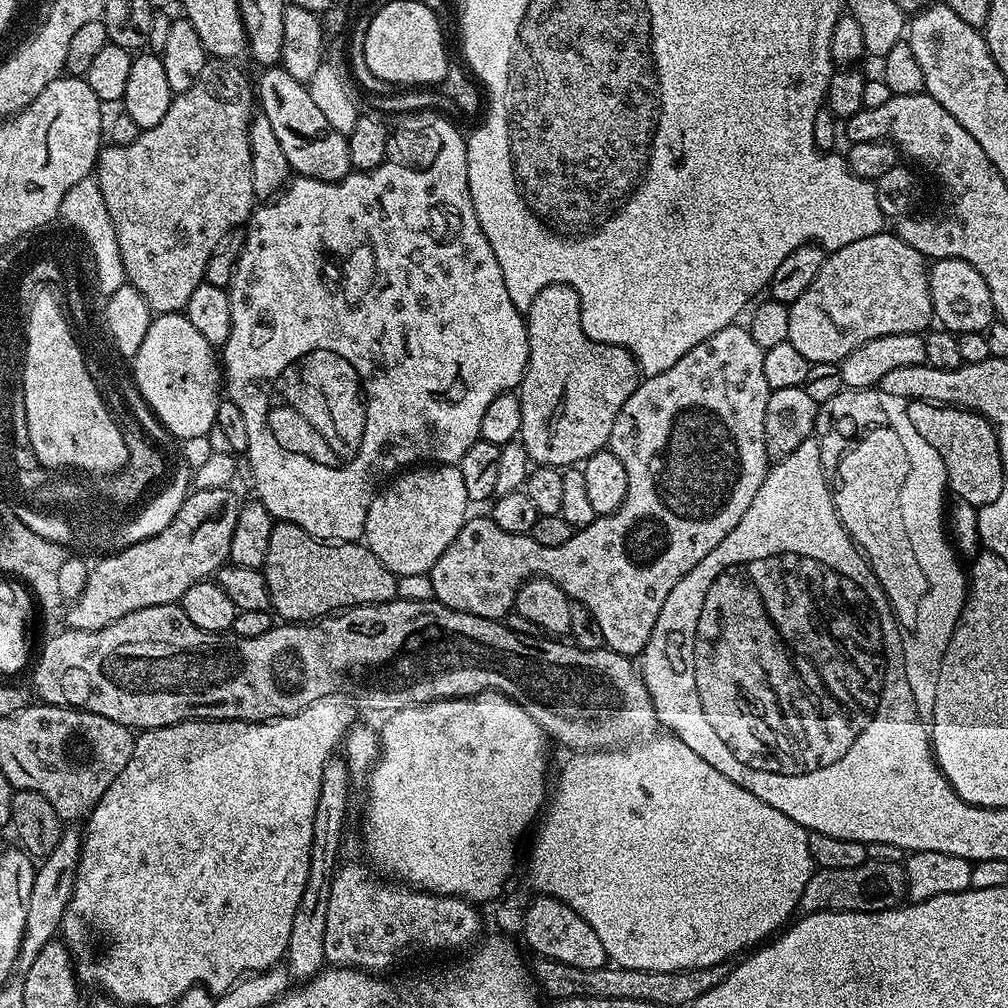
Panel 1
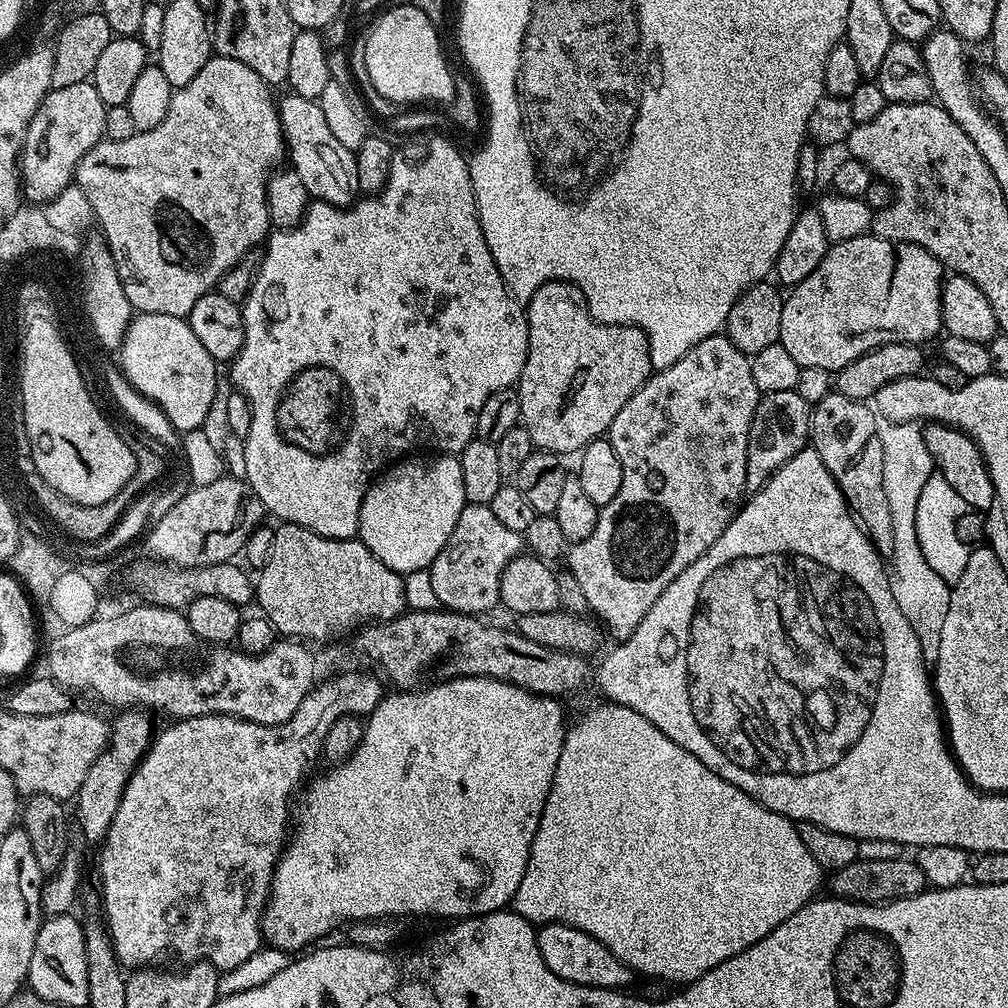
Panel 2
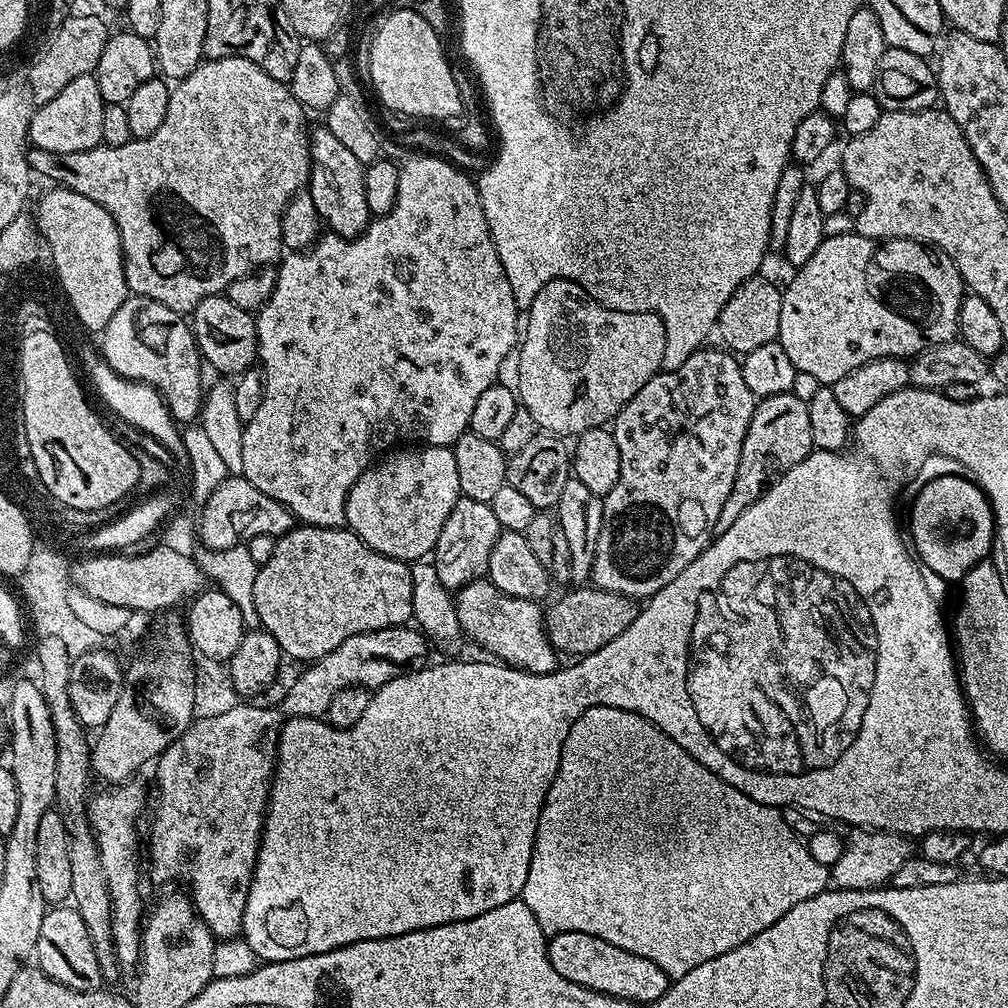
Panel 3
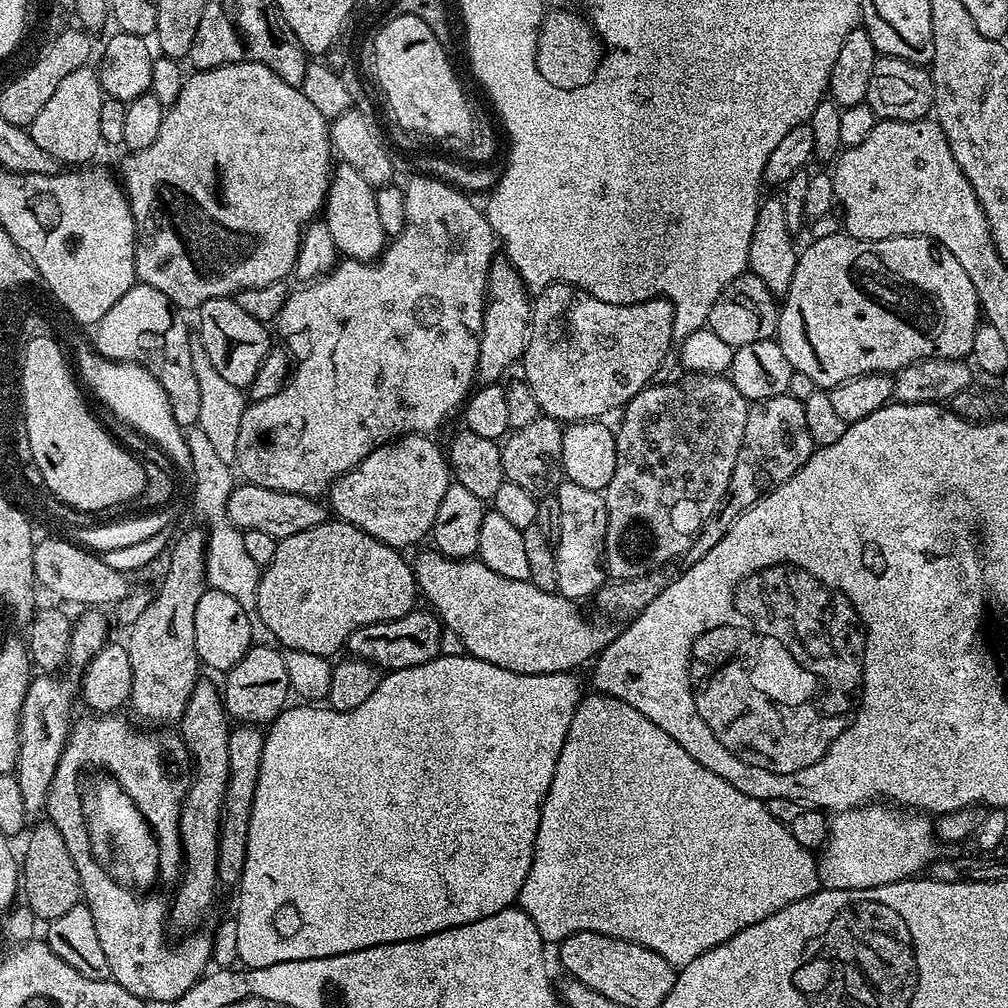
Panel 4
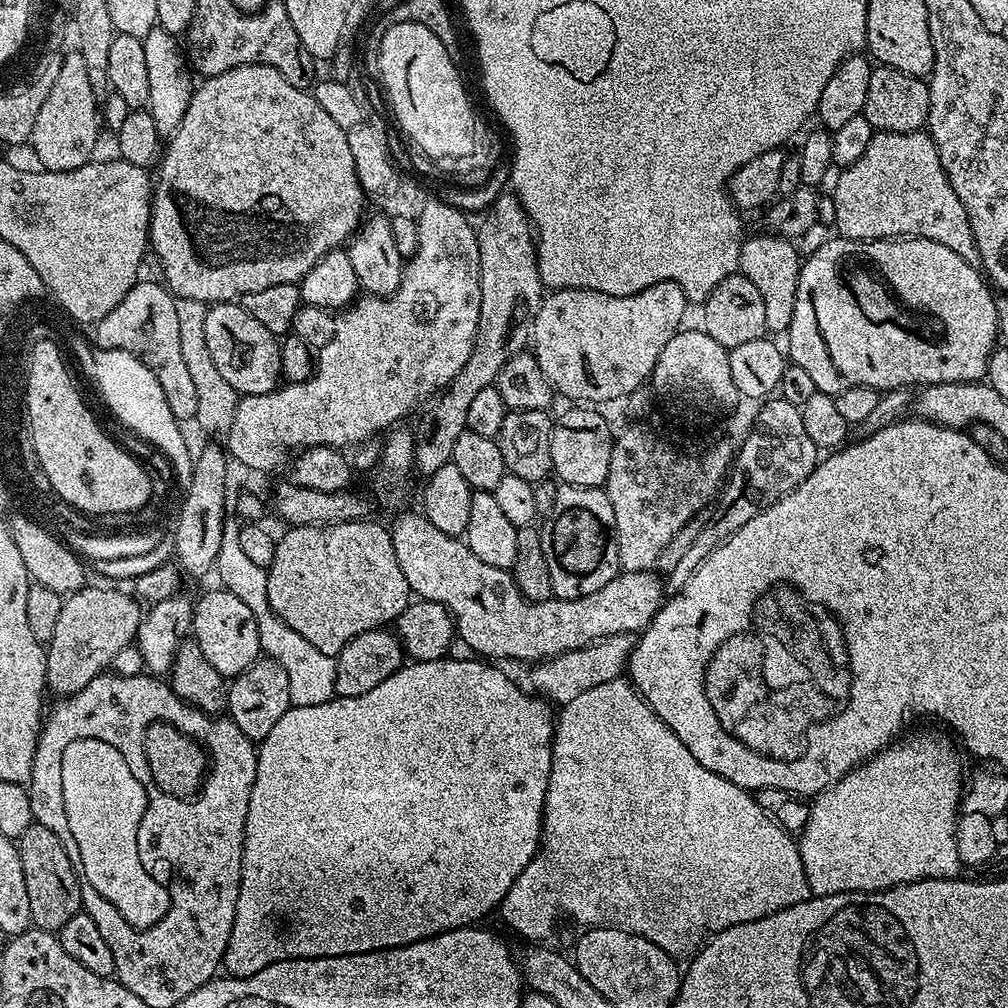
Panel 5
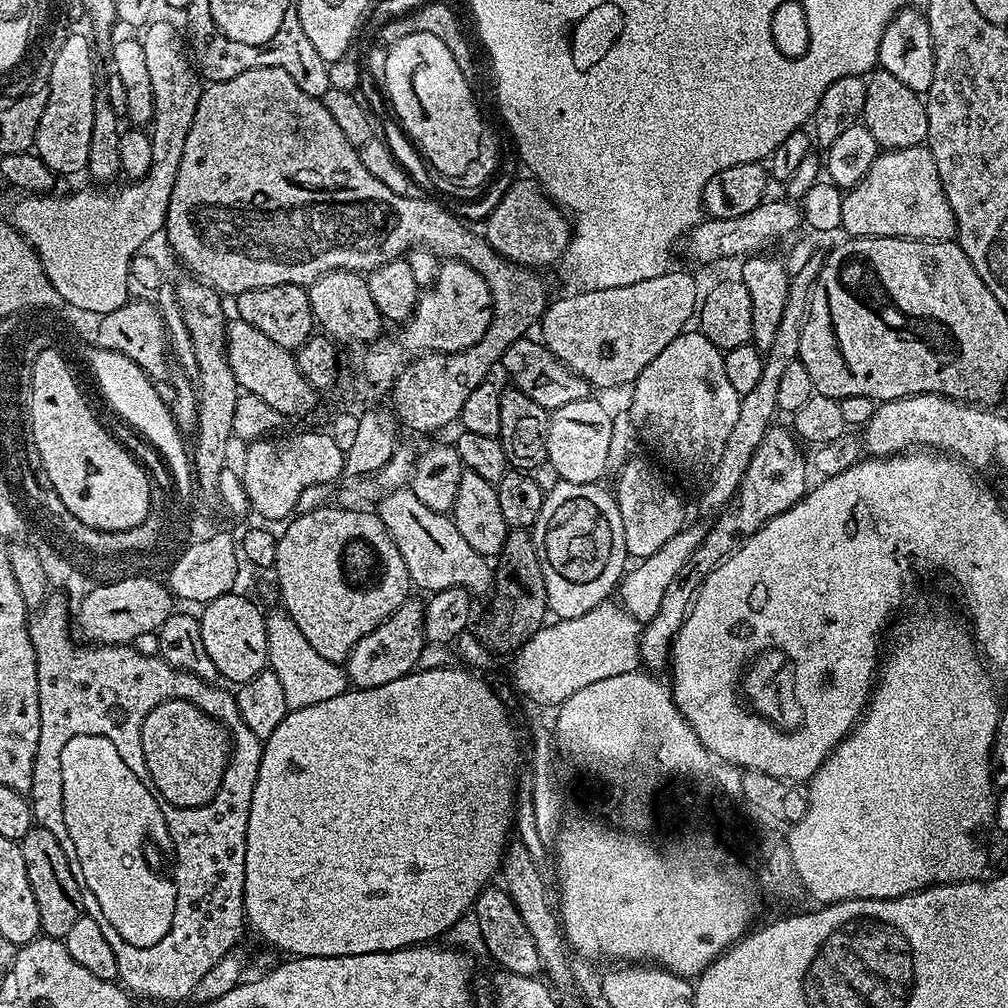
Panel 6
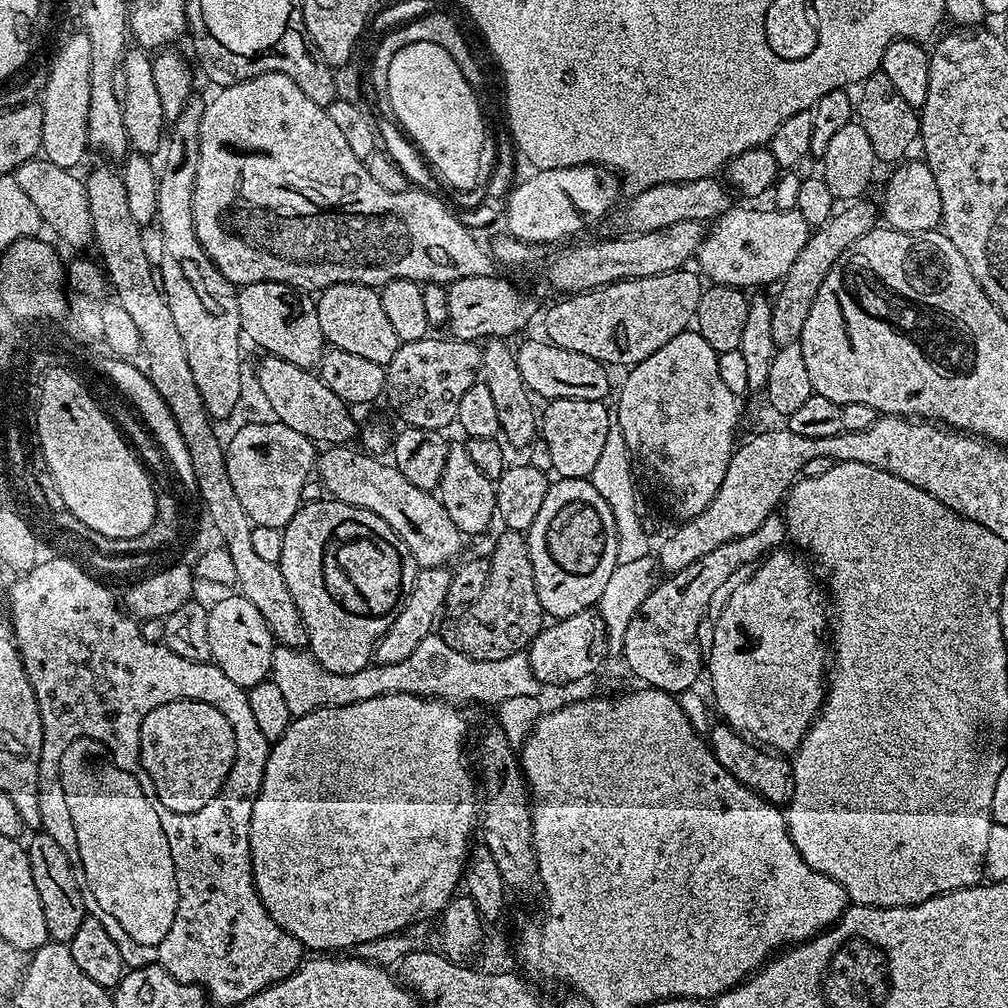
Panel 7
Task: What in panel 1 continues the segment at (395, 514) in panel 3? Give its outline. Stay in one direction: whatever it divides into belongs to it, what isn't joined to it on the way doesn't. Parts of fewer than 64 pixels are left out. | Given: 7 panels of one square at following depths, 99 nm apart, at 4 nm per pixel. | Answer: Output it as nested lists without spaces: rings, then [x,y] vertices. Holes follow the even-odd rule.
[[[457,465],[416,466],[401,471],[377,491],[376,497],[370,502],[370,510],[366,514],[362,540],[398,578],[406,574],[429,573],[434,562],[442,556],[468,519],[468,513],[466,513],[468,508],[470,509],[470,501],[466,494],[461,470]]]

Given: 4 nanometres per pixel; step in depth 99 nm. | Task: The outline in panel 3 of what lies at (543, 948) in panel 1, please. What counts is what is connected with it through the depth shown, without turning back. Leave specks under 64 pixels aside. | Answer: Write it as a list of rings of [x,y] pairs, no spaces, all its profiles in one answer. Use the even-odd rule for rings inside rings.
[[[567,932],[553,936],[548,940],[548,957],[562,978],[570,978],[570,982],[578,982],[578,986],[598,990],[602,994],[633,1000],[637,1006],[647,1006],[662,998],[670,983],[670,977],[659,966],[654,966],[650,958],[638,958],[638,954],[630,954],[630,950],[610,946],[610,942],[602,942],[602,938],[594,938],[594,934]]]

